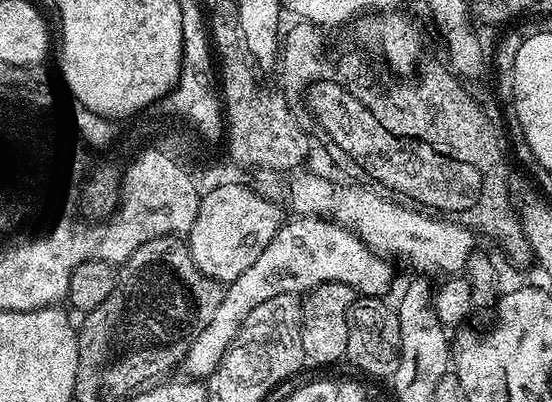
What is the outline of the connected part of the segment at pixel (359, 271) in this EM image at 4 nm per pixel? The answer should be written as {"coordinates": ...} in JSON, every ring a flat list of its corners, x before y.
{"coordinates":[[296,216,285,221,280,231,266,244,266,252,238,276,238,280,227,283,222,304,214,312,214,320,202,328,202,332,192,341,192,347,182,363,191,377,204,380,216,373,218,364,226,348,240,331,241,324,270,296,283,294,303,295,316,286,327,282,341,282,356,291,357,295,379,298,387,295,392,286,392,266,387,257,381,256,367,246,355,232,327,217]]}

